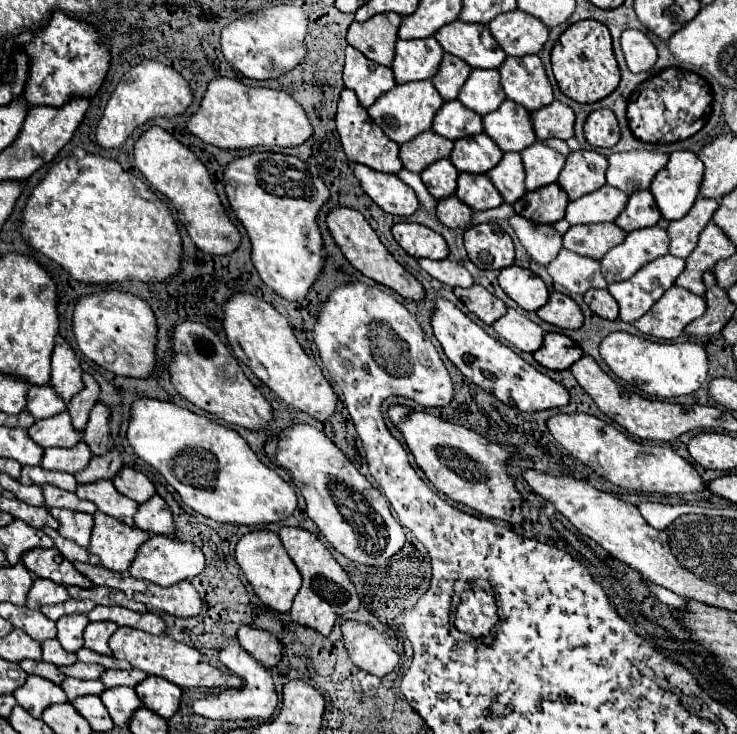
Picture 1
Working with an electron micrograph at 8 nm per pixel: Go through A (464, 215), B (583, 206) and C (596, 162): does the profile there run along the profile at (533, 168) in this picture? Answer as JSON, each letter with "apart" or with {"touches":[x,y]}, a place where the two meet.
{"A":"apart","B":"apart","C":{"touches":[561,169]}}

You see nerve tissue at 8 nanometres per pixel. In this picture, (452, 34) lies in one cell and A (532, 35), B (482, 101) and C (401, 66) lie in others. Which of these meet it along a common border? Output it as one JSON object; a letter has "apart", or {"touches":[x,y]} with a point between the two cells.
{"A":{"touches":[497,41]},"B":{"touches":[484,68]},"C":{"touches":[439,43]}}

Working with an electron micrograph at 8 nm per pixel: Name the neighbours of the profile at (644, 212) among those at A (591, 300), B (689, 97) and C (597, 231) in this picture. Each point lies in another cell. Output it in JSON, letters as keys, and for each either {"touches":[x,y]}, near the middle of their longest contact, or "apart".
{"A":"apart","B":"apart","C":{"touches":[619,227]}}

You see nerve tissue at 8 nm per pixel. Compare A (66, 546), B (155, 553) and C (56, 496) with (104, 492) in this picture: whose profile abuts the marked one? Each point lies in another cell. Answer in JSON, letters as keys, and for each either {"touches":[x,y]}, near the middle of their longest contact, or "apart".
{"A":"apart","B":"apart","C":{"touches":[87,500]}}

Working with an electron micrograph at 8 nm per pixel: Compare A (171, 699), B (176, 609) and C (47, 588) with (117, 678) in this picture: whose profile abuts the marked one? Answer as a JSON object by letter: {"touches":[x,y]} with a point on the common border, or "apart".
{"A":{"touches":[141,681]},"B":"apart","C":"apart"}

